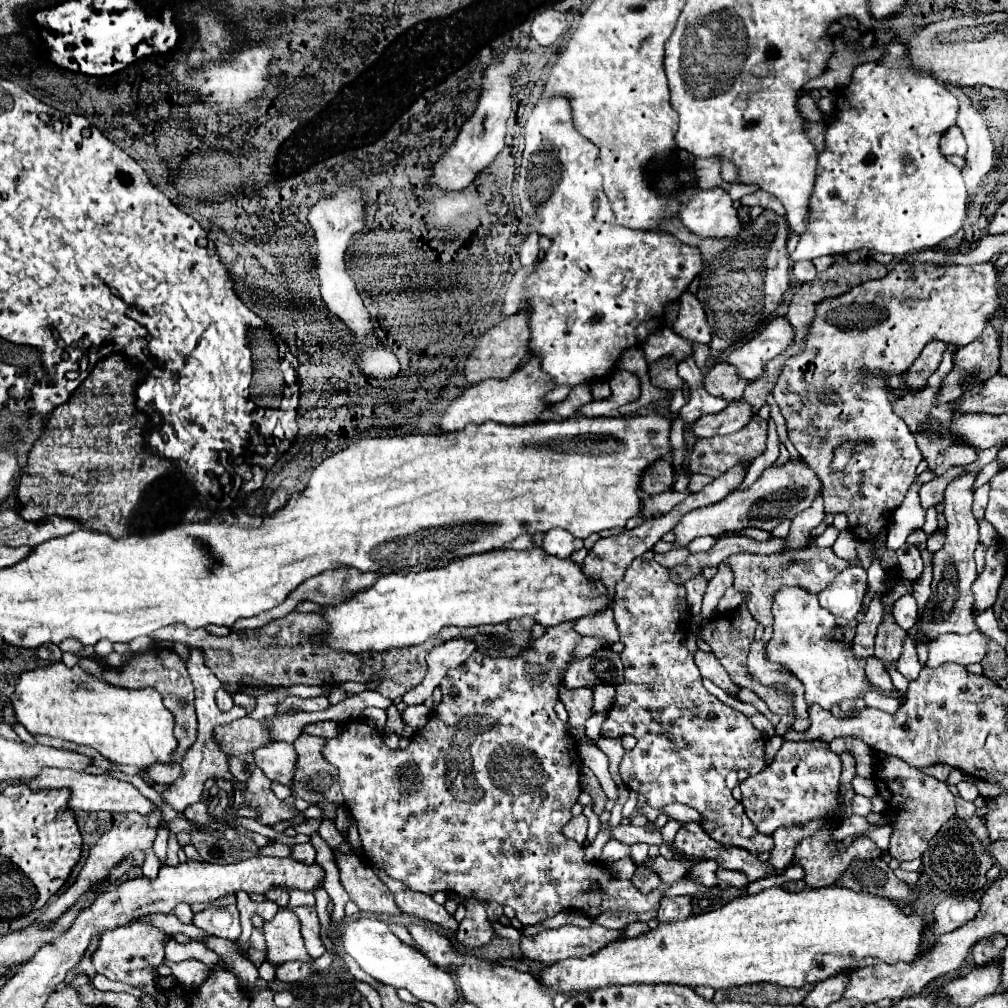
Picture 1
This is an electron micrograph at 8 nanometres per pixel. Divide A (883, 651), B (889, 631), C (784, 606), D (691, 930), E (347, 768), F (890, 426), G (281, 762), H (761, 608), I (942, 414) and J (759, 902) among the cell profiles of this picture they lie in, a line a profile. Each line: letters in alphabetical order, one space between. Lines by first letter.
A B
C
D J
E
F
G
H
I

